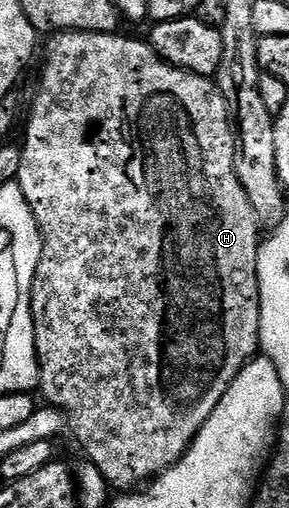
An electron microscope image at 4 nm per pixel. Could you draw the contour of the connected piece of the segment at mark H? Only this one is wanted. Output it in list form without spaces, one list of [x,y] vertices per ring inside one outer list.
[[[67,30],[51,39],[54,41],[46,52],[42,81],[34,96],[34,109],[26,124],[26,140],[21,141],[20,174],[16,183],[30,203],[42,232],[40,266],[30,284],[30,312],[34,315],[34,348],[38,351],[36,367],[38,380],[42,383],[42,396],[46,399],[43,401],[66,413],[69,431],[74,431],[79,446],[86,451],[85,459],[97,466],[107,485],[114,487],[115,484],[118,490],[134,490],[171,468],[190,449],[196,434],[204,422],[208,422],[220,398],[224,398],[228,386],[259,351],[260,225],[236,174],[236,128],[227,97],[218,91],[213,79],[185,72],[183,68],[173,68],[154,53],[145,39],[129,40],[122,35]]]

